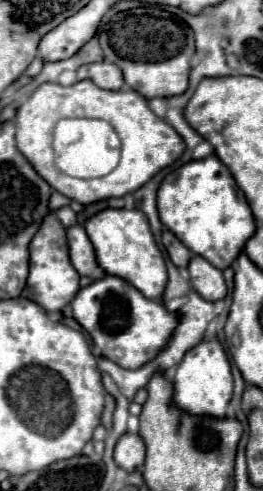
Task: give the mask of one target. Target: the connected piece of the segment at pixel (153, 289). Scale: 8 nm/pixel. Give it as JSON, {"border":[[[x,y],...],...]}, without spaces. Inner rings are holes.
{"border":[[[107,208],[85,222],[87,236],[95,248],[97,264],[105,274],[119,276],[131,282],[145,298],[161,302],[165,284],[167,284],[167,268],[163,262],[163,254],[155,244],[151,234],[147,216],[141,210],[113,210]]]}

